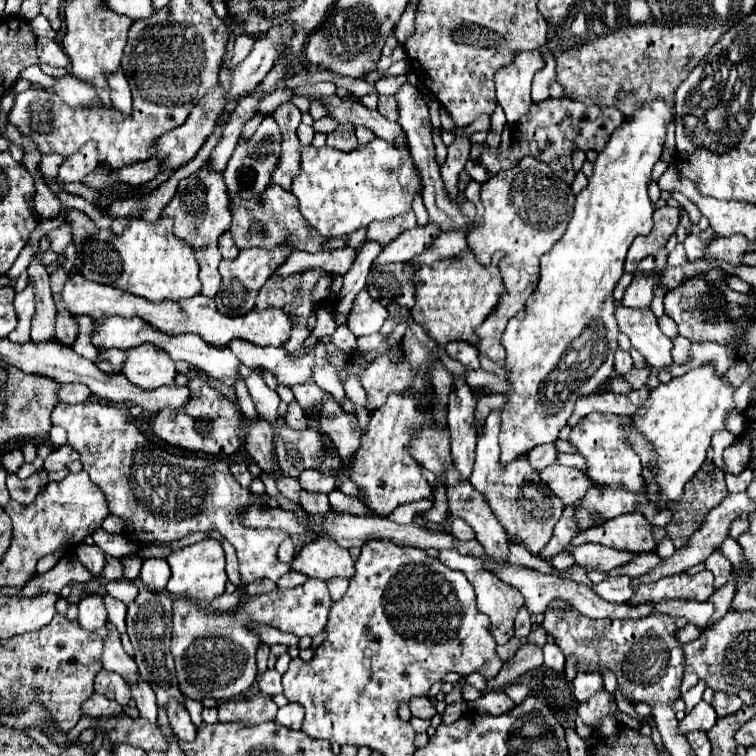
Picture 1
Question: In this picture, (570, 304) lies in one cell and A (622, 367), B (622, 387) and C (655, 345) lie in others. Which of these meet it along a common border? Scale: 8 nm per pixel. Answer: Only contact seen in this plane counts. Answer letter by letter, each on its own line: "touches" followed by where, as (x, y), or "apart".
A: touches (614, 360)
B: touches (607, 381)
C: touches (616, 320)

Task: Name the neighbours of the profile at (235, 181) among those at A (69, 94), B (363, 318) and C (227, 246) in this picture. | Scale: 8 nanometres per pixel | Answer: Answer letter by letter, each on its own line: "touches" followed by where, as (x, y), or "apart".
A: apart
B: apart
C: apart

